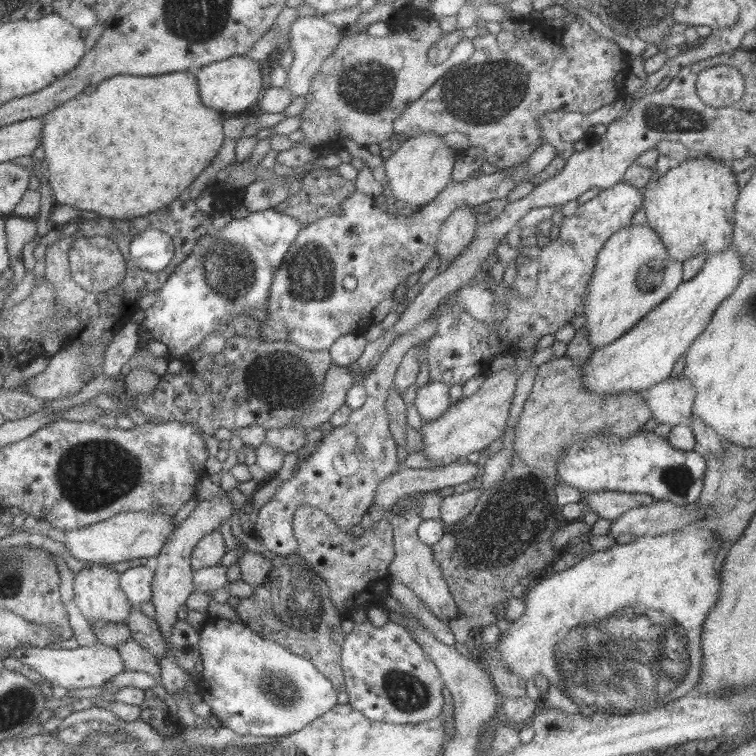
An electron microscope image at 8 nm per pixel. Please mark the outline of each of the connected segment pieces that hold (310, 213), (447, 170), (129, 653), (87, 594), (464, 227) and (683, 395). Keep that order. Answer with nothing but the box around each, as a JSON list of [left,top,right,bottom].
[[275,167,356,227],[383,132,456,207],[115,637,161,678],[73,564,131,624],[436,206,476,264],[644,376,697,426]]

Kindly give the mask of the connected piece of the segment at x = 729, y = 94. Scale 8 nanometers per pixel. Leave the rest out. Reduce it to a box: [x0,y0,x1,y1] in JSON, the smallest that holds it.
[696,64,746,109]

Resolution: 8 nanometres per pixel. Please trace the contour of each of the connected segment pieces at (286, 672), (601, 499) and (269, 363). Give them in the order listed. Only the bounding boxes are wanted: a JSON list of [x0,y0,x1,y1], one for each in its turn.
[[198,619,339,737],[582,491,654,520],[128,335,332,436]]

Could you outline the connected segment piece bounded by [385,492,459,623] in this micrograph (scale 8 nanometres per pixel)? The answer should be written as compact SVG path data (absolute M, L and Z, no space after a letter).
M413 492L406 496L406 498L400 498L398 504L392 506L386 512L385 517L387 517L391 524L391 537L395 548L395 557L390 563L389 572L392 578L408 586L410 590L413 590L416 596L419 596L422 602L441 621L450 623L459 616L459 608L434 556L433 547L420 541L416 532L418 526L423 521L416 501L420 501L420 496L423 496L423 494L425 492Z

